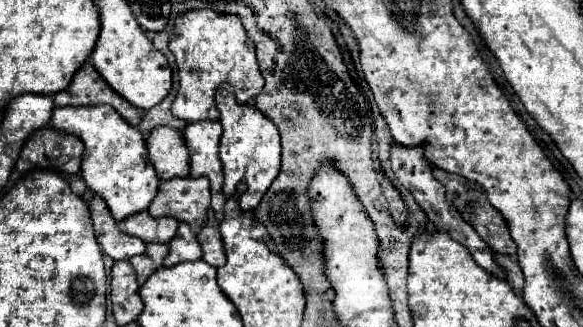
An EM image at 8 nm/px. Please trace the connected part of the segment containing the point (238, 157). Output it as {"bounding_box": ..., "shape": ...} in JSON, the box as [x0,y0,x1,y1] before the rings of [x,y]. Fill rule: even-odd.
{"bounding_box":[215,85,281,211],"shape":[[[221,85],[215,93],[215,105],[221,113],[219,123],[223,125],[223,135],[221,135],[221,163],[223,163],[223,195],[231,197],[235,193],[235,185],[243,181],[247,185],[247,191],[239,197],[239,207],[243,211],[255,209],[273,183],[273,179],[279,173],[281,167],[281,145],[279,145],[279,131],[277,127],[253,105],[239,105],[235,101],[233,89],[229,85]]]}

